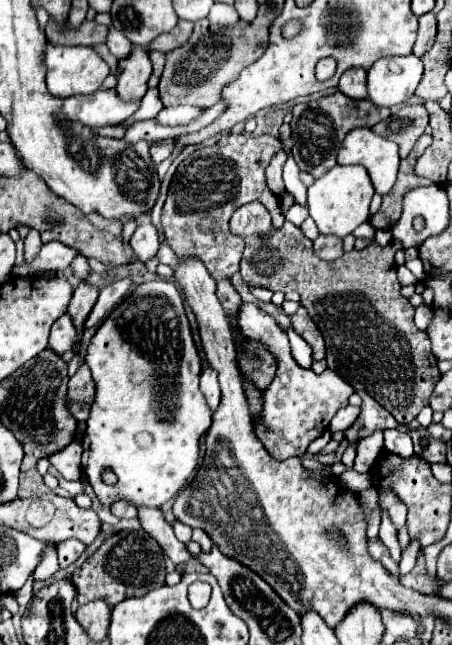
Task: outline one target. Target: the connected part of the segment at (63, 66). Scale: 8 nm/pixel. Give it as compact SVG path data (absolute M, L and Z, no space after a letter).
M47 41L45 49L45 69L47 69L47 89L55 97L73 97L73 95L89 95L95 93L103 79L109 75L107 63L93 51L93 47L71 47L71 45L53 45Z

